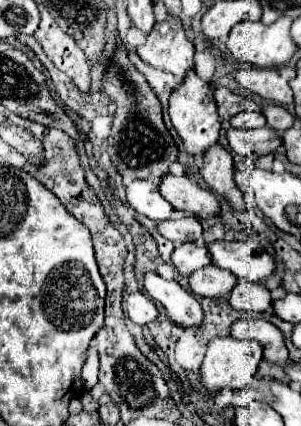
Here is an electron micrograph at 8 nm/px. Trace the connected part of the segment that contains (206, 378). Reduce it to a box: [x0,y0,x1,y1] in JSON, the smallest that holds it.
[202,335,262,393]

